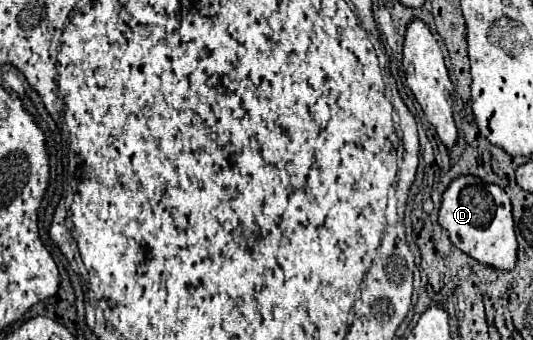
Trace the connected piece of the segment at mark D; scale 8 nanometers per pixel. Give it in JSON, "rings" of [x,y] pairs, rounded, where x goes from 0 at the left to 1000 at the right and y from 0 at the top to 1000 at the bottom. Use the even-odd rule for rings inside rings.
{"rings":[[[857,518],[831,565],[824,612],[824,659],[839,676],[842,706],[902,776],[959,794],[970,771],[970,706],[962,676],[955,576],[932,547],[895,518]]]}

